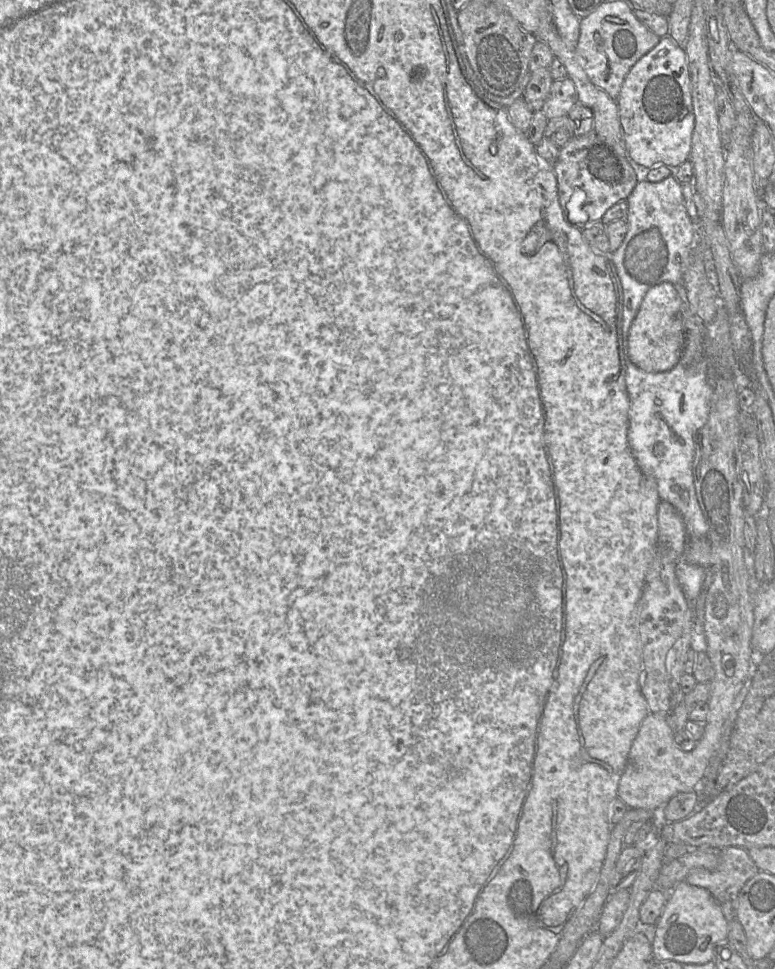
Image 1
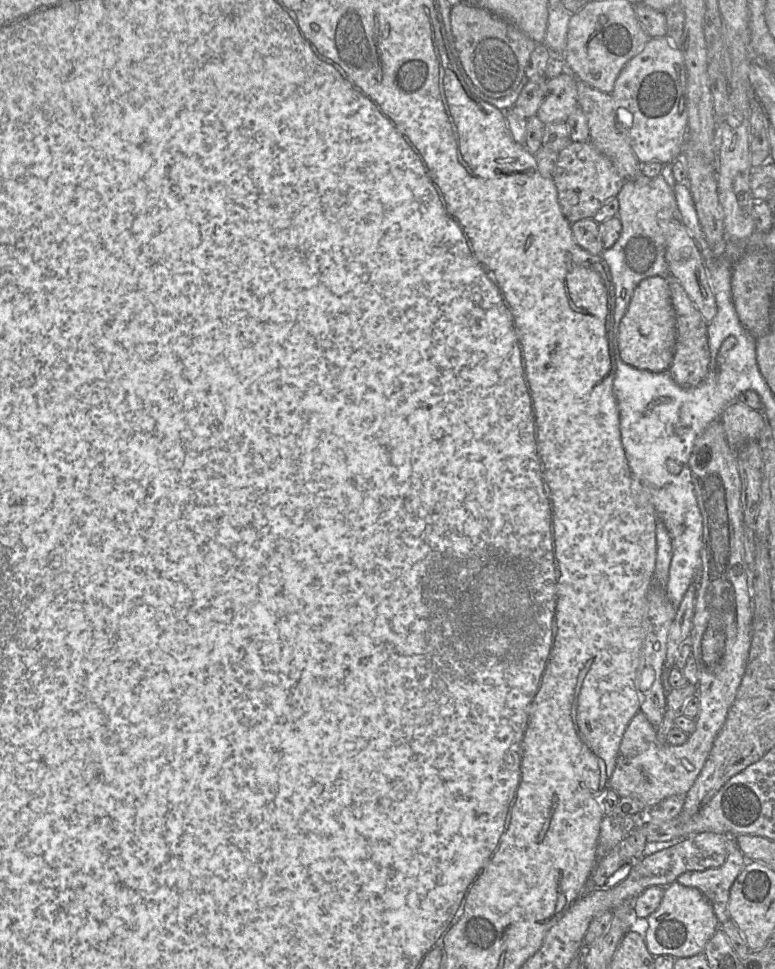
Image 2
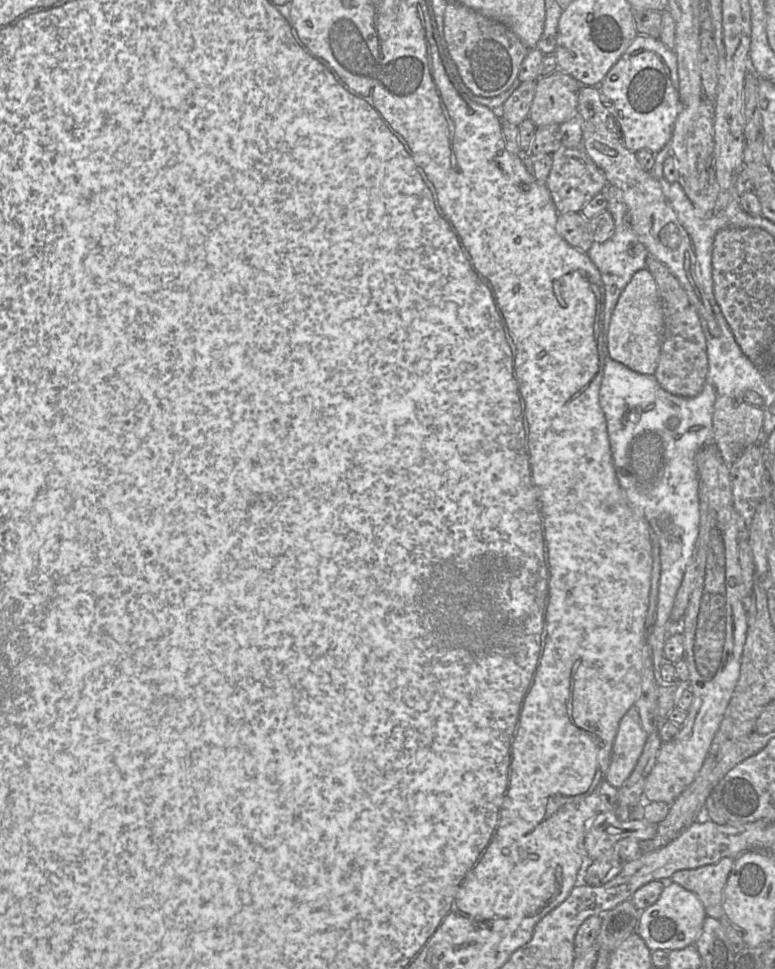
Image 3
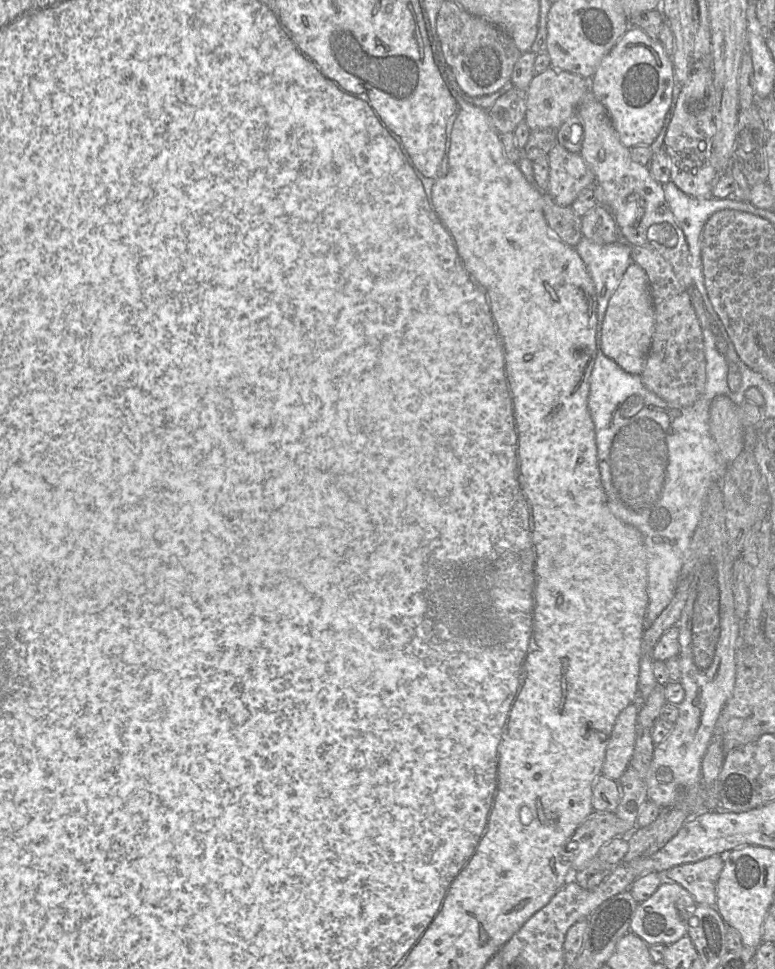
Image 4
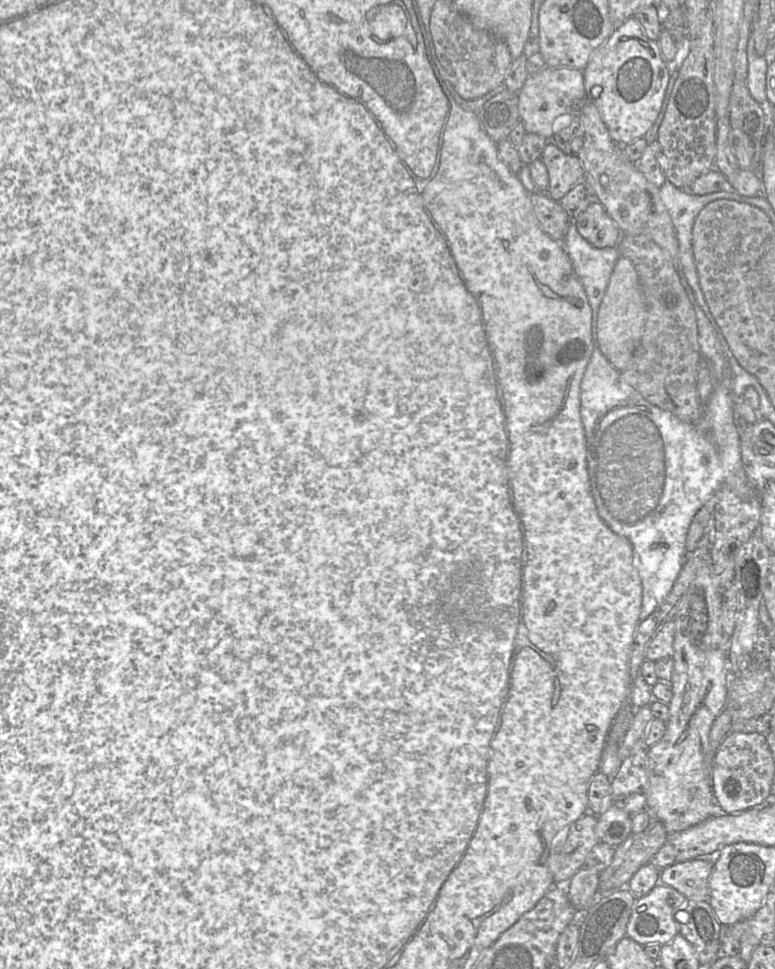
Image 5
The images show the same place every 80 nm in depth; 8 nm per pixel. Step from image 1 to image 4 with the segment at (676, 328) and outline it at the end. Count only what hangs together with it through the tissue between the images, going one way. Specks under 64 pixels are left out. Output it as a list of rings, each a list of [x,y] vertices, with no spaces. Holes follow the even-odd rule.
[[[636,263],[629,265],[609,300],[600,331],[600,347],[624,371],[641,375],[646,365],[655,325],[653,299],[645,271]]]

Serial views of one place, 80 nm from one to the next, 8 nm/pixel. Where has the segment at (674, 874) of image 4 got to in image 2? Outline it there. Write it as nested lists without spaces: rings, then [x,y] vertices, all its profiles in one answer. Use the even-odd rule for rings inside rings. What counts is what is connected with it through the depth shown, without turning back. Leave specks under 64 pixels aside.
[[[737,848],[728,854],[721,866],[704,871],[685,872],[678,876],[676,882],[698,889],[708,899],[718,922],[722,924],[730,920],[730,889],[746,863],[747,859]]]

